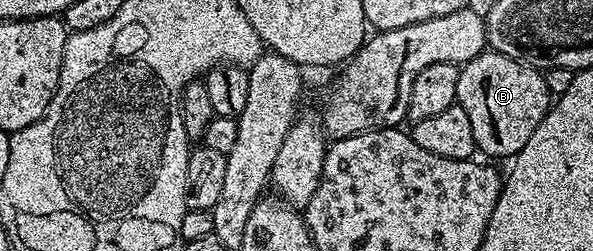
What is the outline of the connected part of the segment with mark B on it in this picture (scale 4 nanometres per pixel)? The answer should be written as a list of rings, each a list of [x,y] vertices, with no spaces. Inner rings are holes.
[[[485,49],[481,55],[460,67],[456,103],[462,109],[466,109],[466,117],[470,117],[470,129],[474,129],[474,141],[481,152],[485,151],[488,155],[515,157],[522,149],[522,145],[530,141],[534,129],[538,129],[538,125],[546,117],[550,96],[543,74],[531,63],[524,63],[520,59]]]

